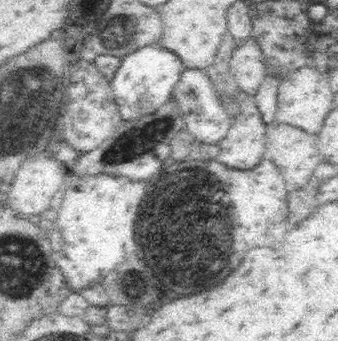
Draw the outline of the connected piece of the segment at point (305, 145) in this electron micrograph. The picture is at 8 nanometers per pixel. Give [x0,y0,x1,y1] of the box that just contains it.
[269,125,321,187]

